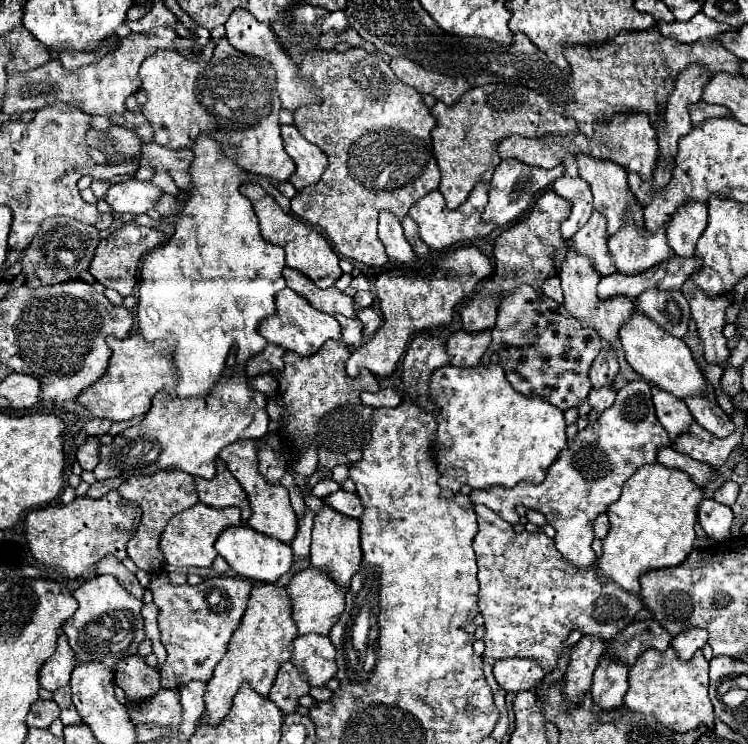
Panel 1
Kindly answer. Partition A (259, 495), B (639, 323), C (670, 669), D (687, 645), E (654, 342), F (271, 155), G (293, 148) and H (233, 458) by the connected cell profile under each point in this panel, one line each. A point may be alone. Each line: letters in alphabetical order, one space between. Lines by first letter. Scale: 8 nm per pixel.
A H
B E
C
D
F
G

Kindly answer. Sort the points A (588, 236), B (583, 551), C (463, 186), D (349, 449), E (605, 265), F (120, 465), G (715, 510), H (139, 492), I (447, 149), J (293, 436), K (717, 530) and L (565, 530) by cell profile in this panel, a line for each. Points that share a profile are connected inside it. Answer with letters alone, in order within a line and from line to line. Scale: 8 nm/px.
A E
B L
C I
D J
F
G K
H

